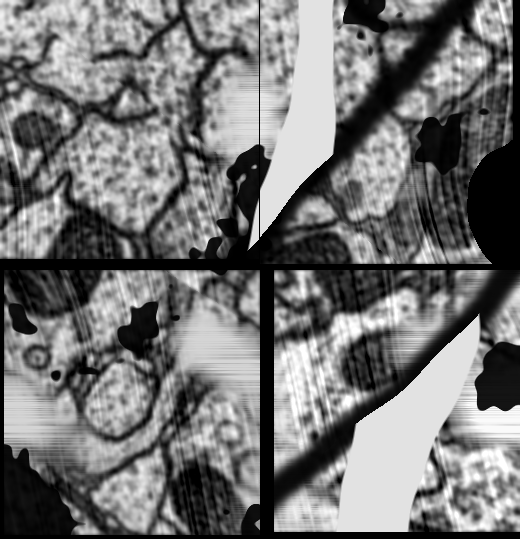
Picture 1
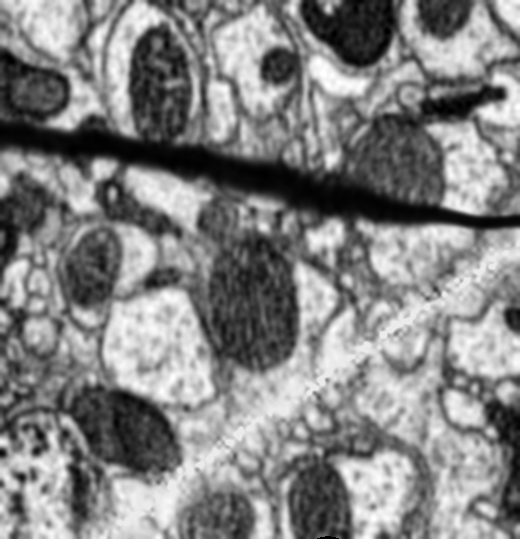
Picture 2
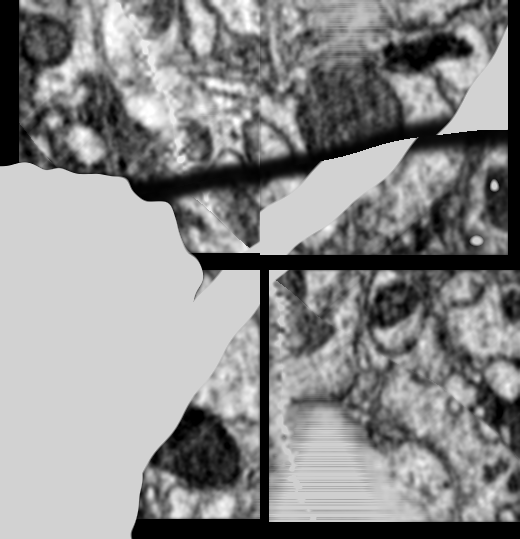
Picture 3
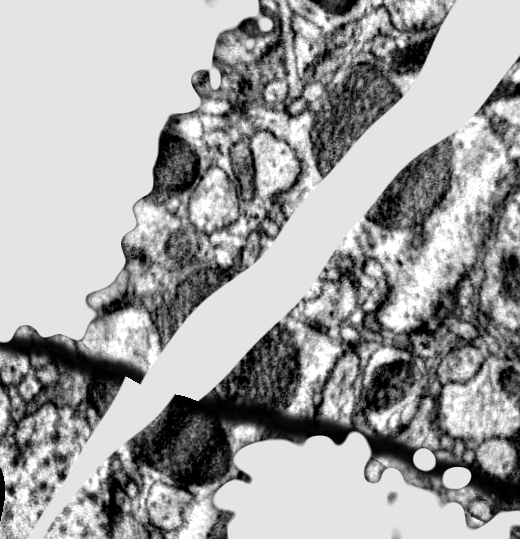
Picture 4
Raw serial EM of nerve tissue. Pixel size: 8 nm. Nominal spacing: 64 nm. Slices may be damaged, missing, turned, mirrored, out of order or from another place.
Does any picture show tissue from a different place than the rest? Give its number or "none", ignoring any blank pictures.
1

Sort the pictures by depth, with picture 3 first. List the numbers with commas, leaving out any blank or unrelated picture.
3, 4, 2

